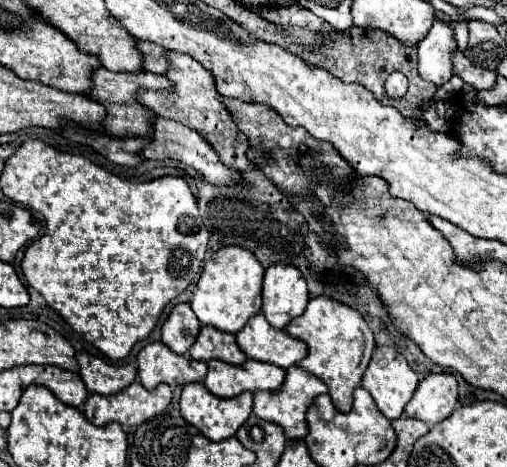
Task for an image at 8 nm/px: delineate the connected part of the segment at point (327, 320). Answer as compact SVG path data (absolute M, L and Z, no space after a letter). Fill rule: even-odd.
M316 297L310 299L306 311L300 317L288 323L286 331L308 345L308 355L298 363L298 367L322 379L330 389L330 397L336 409L348 413L352 409L352 391L360 385L362 375L376 349L374 335L366 321L360 317L360 313L334 299Z

